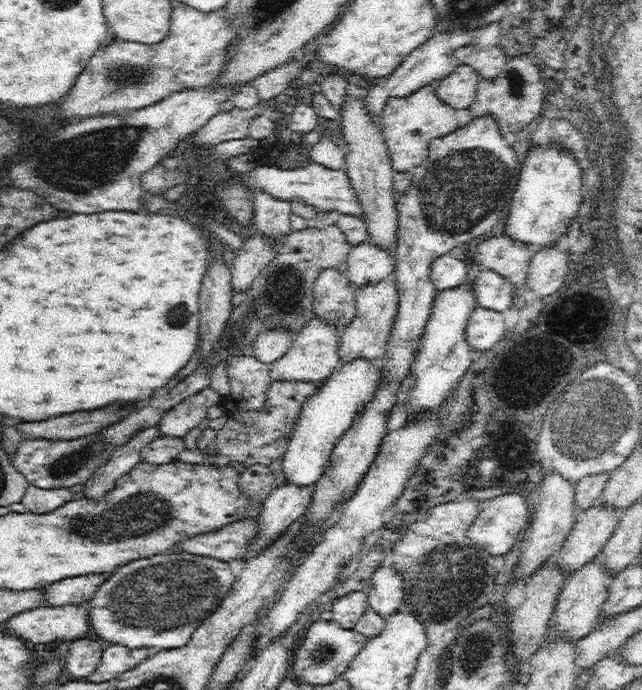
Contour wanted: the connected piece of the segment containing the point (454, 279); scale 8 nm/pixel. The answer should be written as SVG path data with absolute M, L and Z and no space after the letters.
M448 253L436 258L431 266L430 278L437 291L456 288L466 280L466 264Z

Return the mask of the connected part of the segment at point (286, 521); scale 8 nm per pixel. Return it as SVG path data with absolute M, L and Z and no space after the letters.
M292 483L276 487L263 503L258 518L258 534L250 546L247 558L250 558L267 547L276 538L284 535L297 521L301 521L312 504L314 486L298 487Z

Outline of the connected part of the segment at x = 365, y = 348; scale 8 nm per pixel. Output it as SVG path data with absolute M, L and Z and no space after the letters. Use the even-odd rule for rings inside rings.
M382 280L379 284L355 289L356 314L339 340L340 364L352 362L356 358L382 361L397 315L399 298L397 287L392 281Z

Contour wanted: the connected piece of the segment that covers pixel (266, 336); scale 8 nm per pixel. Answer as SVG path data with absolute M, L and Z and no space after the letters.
M264 328L252 345L253 357L260 362L270 364L286 354L294 334L285 328Z

